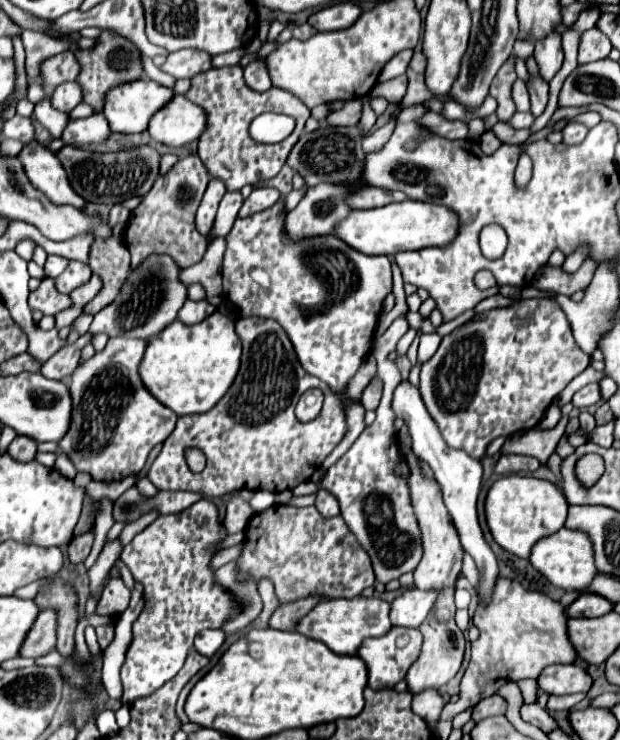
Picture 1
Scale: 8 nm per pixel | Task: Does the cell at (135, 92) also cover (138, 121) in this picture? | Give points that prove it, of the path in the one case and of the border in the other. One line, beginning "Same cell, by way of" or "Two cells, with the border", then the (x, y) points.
Same cell, by way of (137, 107)

